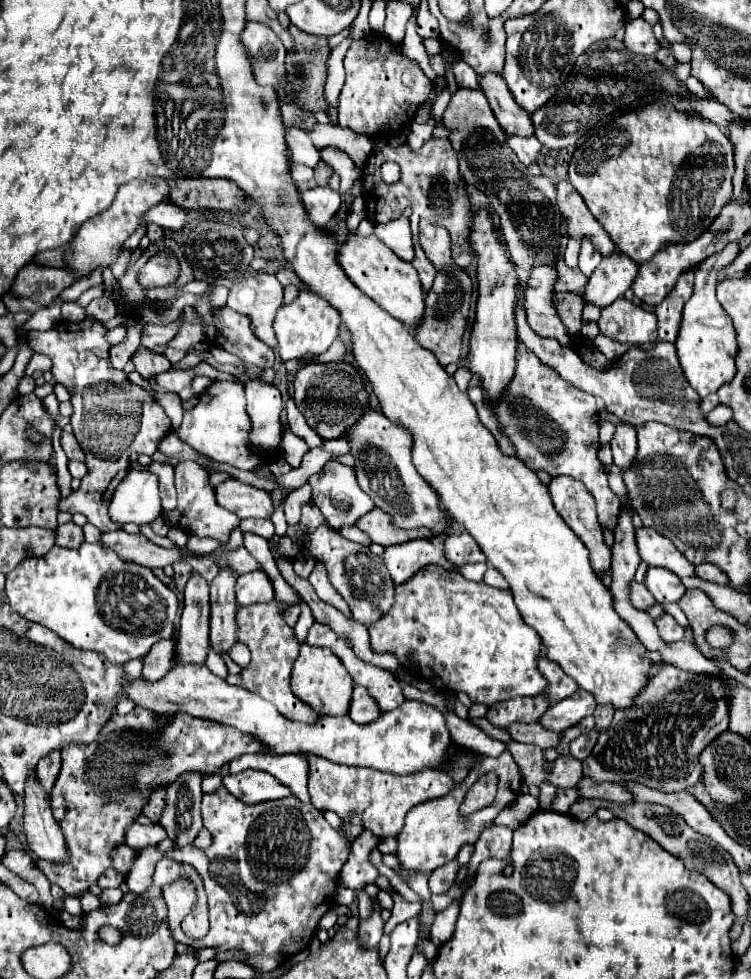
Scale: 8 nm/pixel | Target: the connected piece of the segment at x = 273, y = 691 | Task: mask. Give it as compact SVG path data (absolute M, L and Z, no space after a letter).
M273 598L269 604L251 604L237 610L237 638L251 650L251 664L241 672L241 688L259 694L265 700L273 702L280 714L287 720L315 724L321 714L313 712L307 704L301 704L291 690L291 668L299 656L299 640L295 638L293 628L287 626L283 614L289 604Z

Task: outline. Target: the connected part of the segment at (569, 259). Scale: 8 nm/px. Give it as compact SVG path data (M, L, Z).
M569 238L567 250L565 250L565 264L567 264L567 266L577 266L577 258L579 258L579 248L581 248L581 240Z

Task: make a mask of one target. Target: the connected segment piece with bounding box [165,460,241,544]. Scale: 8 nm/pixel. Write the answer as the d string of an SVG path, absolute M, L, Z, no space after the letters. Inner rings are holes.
M183 460L175 466L175 488L177 488L177 508L173 512L165 512L165 518L169 520L171 526L177 526L187 536L213 538L221 544L225 544L229 540L229 534L235 528L239 528L241 520L233 516L233 512L221 508L215 502L215 492L213 492L213 486L209 484L209 472L197 462Z

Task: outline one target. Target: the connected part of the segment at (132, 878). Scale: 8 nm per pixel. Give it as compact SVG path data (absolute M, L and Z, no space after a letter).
M143 848L141 854L135 858L133 862L133 868L129 870L127 878L125 878L125 884L131 892L145 892L149 888L149 884L153 882L153 872L155 872L155 866L157 862L163 858L165 854L159 854L159 856L153 856L153 852L149 852L149 848Z

